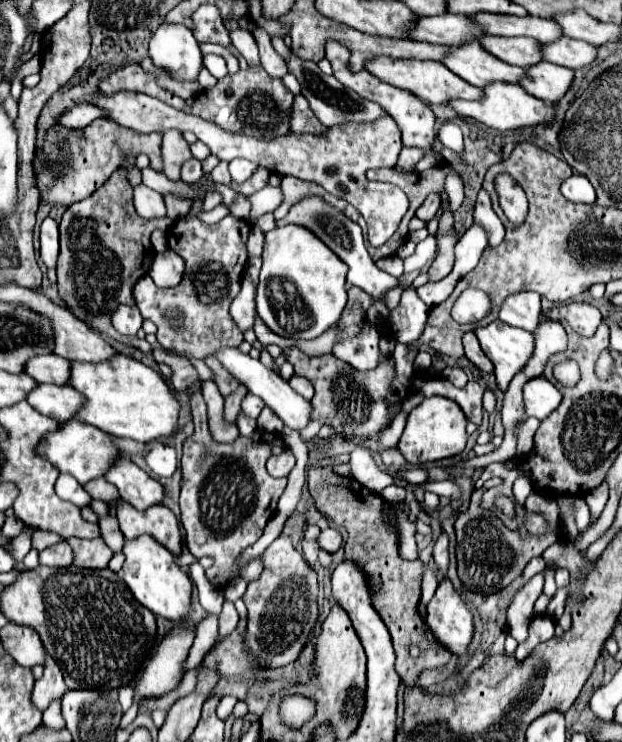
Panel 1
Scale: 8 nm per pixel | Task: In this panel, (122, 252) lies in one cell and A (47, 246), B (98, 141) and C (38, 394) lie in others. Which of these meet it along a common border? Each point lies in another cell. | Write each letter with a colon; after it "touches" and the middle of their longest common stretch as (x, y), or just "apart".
A: touches (59, 246)
B: touches (97, 188)
C: apart

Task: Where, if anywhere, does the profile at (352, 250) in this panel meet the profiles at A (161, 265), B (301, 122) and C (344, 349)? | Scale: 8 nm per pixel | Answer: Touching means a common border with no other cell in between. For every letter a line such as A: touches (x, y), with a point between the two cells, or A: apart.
A: apart
B: apart
C: touches (371, 322)

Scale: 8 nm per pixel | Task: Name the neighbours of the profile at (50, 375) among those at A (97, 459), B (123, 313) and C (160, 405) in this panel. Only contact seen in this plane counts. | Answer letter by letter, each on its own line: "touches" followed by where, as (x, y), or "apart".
A: apart
B: apart
C: touches (69, 372)

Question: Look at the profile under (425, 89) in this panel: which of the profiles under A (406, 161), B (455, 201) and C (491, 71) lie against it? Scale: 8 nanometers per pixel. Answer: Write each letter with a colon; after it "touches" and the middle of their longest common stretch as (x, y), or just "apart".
A: apart
B: apart
C: touches (459, 76)

